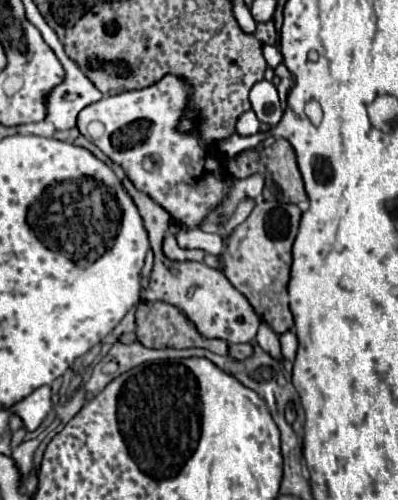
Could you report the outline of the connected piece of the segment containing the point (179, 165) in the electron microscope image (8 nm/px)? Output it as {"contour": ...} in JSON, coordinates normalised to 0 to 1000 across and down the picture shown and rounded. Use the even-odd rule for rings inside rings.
{"contour":[[[412,152],[402,164],[392,164],[377,176],[362,180],[327,180],[291,192],[261,192],[251,204],[216,212],[196,228],[196,260],[231,280],[271,316],[281,316],[286,328],[296,328],[317,352],[337,364],[337,372],[372,388],[387,404],[397,404],[427,432],[467,456],[492,456],[503,440],[518,432],[528,416],[538,416],[578,380],[583,356],[563,340],[563,316],[543,308],[543,292],[523,288],[518,296],[497,284],[497,272],[487,264],[457,268],[447,264],[447,240],[467,216],[472,196],[472,172],[442,152]],[[251,244],[261,252],[251,272],[236,272],[226,264],[226,248]]]}

